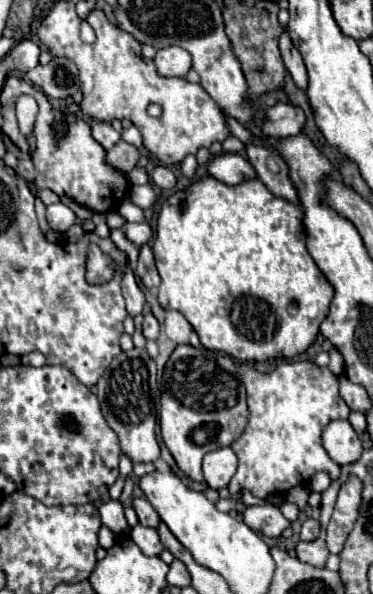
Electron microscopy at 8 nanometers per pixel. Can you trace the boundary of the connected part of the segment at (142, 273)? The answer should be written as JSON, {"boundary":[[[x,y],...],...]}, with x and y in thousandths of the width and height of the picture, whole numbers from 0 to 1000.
{"boundary":[[[383,412],[378,416],[378,426],[373,426],[373,443],[367,443],[367,453],[362,453],[367,466],[383,473],[389,483],[421,483],[432,476],[432,466],[421,460],[421,449],[416,449],[416,436],[410,436],[410,419],[399,412]]]}

